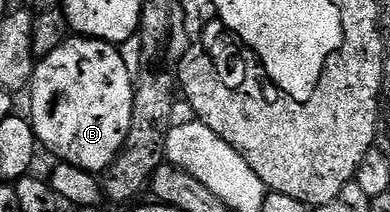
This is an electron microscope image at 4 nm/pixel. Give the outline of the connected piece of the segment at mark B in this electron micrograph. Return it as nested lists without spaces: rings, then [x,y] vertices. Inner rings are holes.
[[[74,35],[63,42],[59,50],[51,50],[46,56],[36,61],[33,70],[33,83],[27,89],[29,96],[28,119],[37,135],[37,143],[42,149],[57,155],[58,161],[79,166],[94,174],[104,173],[113,164],[127,130],[131,130],[131,110],[133,109],[133,90],[135,76],[129,73],[125,60],[121,57],[122,49],[106,40],[91,40]]]

